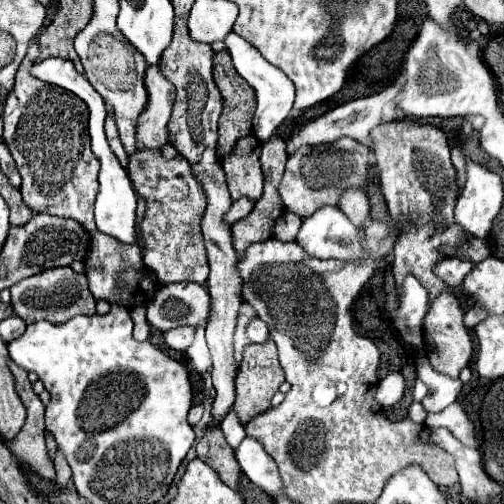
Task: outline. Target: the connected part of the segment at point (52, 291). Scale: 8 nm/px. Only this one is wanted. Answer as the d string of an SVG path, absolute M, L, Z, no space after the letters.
M50 268L36 276L24 278L22 282L10 288L12 294L12 310L26 324L34 324L40 320L48 320L52 324L64 324L78 314L92 316L96 314L96 300L88 290L88 280L84 274L74 272L72 268Z

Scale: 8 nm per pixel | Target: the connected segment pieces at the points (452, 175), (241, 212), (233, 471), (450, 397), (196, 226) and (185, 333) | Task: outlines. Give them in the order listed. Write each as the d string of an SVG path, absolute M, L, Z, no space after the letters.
M404 120L384 122L376 126L370 132L370 138L372 138L372 152L376 156L376 168L380 174L380 188L386 198L388 212L394 218L406 220L402 222L402 234L394 246L394 268L392 270L394 270L396 284L400 284L400 278L404 278L404 274L416 274L416 278L420 278L420 282L424 282L424 286L432 290L432 298L436 298L440 290L446 290L446 286L440 286L440 278L432 274L432 262L438 262L438 258L442 258L442 254L438 252L438 246L460 244L460 240L464 238L464 234L460 234L460 230L456 230L456 224L452 222L458 192L456 192L456 170L452 170L448 140L442 130L430 124L414 124L414 122L404 122Z
M240 198L238 202L234 202L232 206L230 206L230 210L226 212L226 216L224 216L224 222L228 222L228 224L234 224L234 222L238 222L240 218L244 218L250 210L252 210L252 202L248 200L248 198Z
M218 424L208 426L208 432L196 444L196 454L200 460L204 460L210 468L214 468L220 474L220 480L224 484L238 490L240 466L234 458L234 450L228 446Z
M420 356L416 362L416 374L418 378L428 386L428 394L422 400L424 409L428 413L440 412L446 406L454 404L460 396L464 382L460 378L448 378L446 374L436 372L426 356Z
M172 144L160 150L138 150L128 158L128 176L134 190L146 200L146 212L140 222L144 264L158 276L160 284L204 284L208 278L208 258L200 220L206 212L206 194L188 160L184 160Z
M184 326L184 328L174 328L164 332L164 342L174 348L174 350L186 350L194 340L194 328Z

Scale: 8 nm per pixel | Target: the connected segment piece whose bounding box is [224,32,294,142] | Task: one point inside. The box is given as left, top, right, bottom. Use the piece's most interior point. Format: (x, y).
(274, 90)

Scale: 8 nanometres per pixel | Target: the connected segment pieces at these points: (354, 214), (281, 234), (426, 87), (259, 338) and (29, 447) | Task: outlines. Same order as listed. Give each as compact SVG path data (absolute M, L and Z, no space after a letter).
M360 188L342 190L340 208L348 214L348 218L352 218L352 222L356 222L356 226L362 226L368 218L368 196L366 196L366 192Z
M286 212L286 214L282 214L282 216L276 220L276 224L274 224L274 228L272 228L272 236L274 236L276 240L282 240L282 242L294 242L296 236L298 236L298 230L300 230L302 222L298 214Z
M432 18L424 20L412 48L404 56L402 72L406 82L396 106L408 118L494 114L498 110L494 78L478 58L478 44L466 42L456 28L440 30Z
M252 318L252 322L246 326L246 336L250 338L250 342L266 342L268 340L268 328L266 322L262 322L260 318Z
M8 358L8 366L14 374L16 392L28 410L28 418L26 418L24 428L16 434L16 438L8 444L8 448L12 450L12 454L20 462L26 462L32 468L32 472L42 476L44 480L54 480L56 470L52 466L52 460L48 456L46 442L44 442L44 430L46 430L46 426L44 426L44 404L34 394L32 384L28 380L28 372L10 358Z

